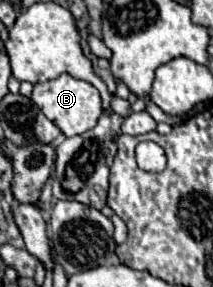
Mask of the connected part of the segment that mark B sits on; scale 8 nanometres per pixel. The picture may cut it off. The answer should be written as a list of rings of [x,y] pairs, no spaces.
[[[61,74],[59,78],[55,80],[49,80],[49,82],[39,82],[33,86],[33,94],[31,94],[31,100],[39,106],[39,110],[65,134],[65,136],[77,136],[77,134],[83,134],[87,130],[91,130],[101,112],[103,112],[103,106],[101,106],[101,96],[97,92],[97,88],[85,80],[77,80],[73,78],[71,74]]]

